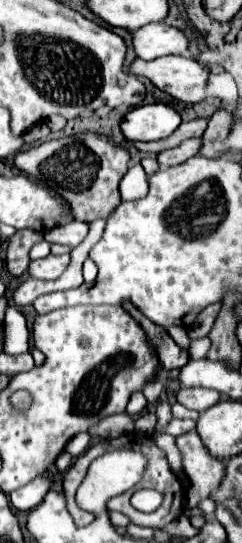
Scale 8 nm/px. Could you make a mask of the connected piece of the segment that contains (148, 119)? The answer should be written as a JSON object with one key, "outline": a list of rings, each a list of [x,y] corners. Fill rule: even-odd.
{"outline":[[[154,103],[130,111],[122,119],[120,129],[130,141],[158,141],[172,135],[180,121],[180,115],[172,107],[164,103]]]}

